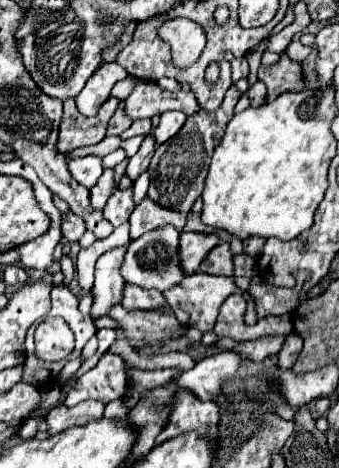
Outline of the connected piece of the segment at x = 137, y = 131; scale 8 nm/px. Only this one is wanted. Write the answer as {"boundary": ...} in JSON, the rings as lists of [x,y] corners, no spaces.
{"boundary":[[[141,119],[141,121],[133,121],[133,125],[121,133],[121,139],[129,139],[135,135],[147,135],[147,133],[151,133],[151,121]]]}

